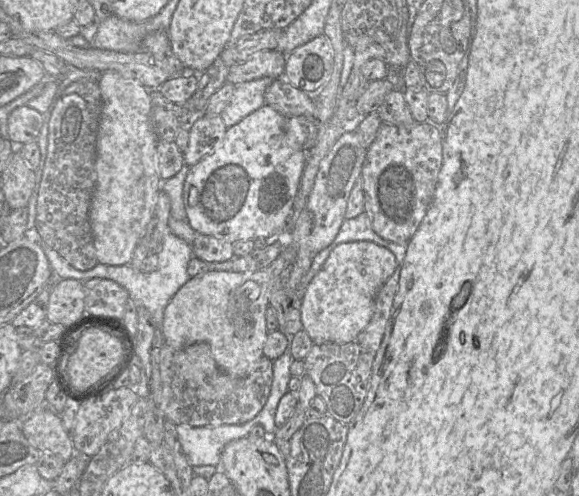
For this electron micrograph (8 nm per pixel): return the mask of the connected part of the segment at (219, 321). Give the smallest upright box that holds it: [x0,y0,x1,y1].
[161,265,281,377]

